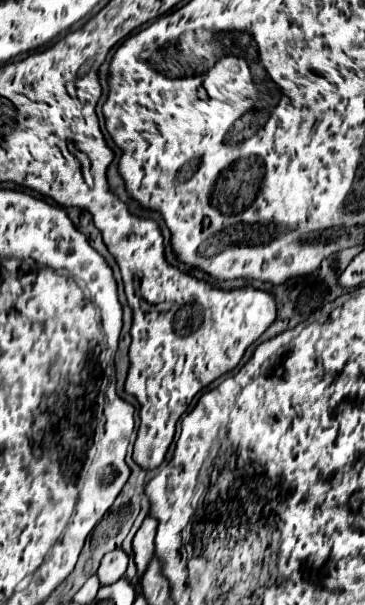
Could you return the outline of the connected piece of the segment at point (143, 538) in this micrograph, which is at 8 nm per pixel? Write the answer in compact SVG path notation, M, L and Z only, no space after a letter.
M147 516L141 524L141 528L137 530L135 538L133 538L133 550L135 550L135 564L137 564L137 572L141 576L141 570L145 570L145 566L149 564L149 558L153 558L155 552L155 534L157 534L157 520Z

